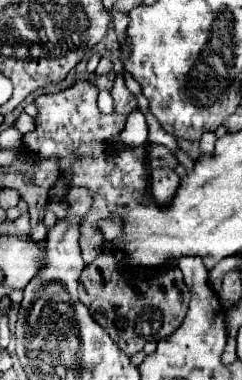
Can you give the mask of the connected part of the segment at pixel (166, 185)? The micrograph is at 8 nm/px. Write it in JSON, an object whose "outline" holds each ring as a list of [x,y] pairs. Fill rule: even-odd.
{"outline":[[[152,169],[150,171],[150,191],[156,197],[160,205],[172,201],[176,189],[178,189],[180,177],[174,169]]]}

